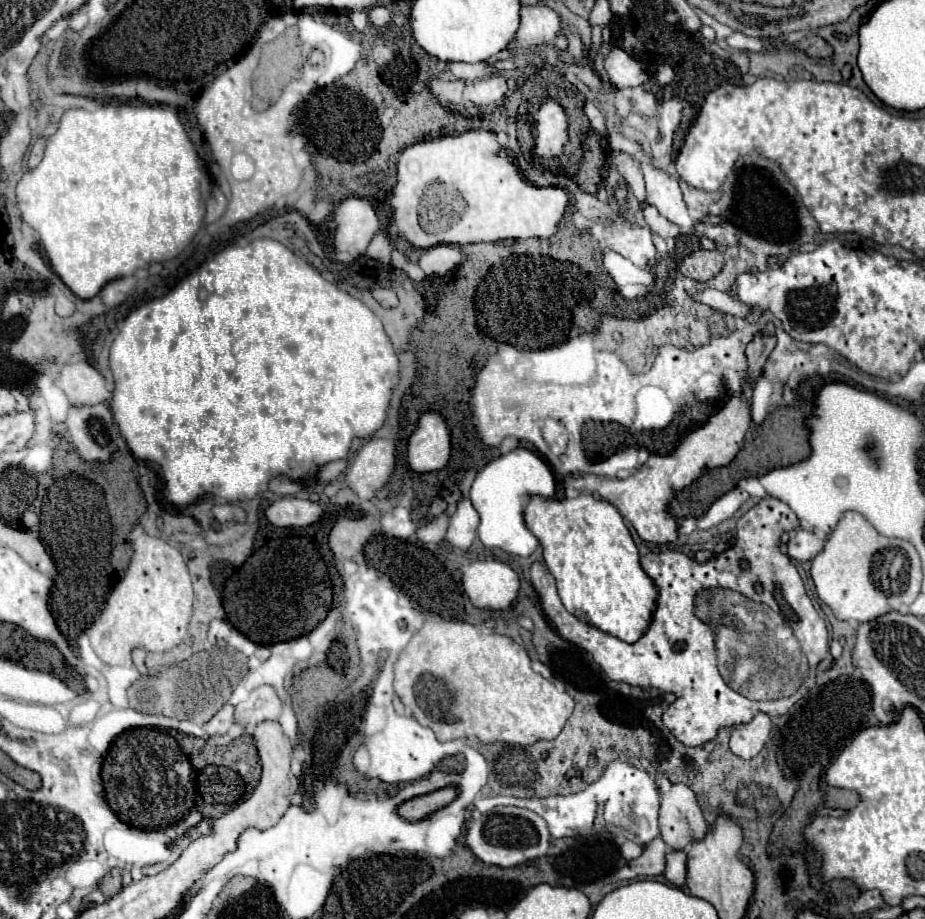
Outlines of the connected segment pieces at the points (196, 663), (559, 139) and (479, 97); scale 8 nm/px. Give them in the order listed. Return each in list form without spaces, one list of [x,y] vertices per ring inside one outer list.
[[[211,647],[207,651],[193,653],[189,659],[181,663],[173,663],[163,667],[157,673],[147,673],[141,679],[137,679],[129,687],[129,703],[131,707],[143,711],[143,713],[161,713],[177,719],[189,719],[193,723],[205,723],[211,719],[231,697],[233,693],[233,679],[239,675],[245,675],[247,671],[247,657],[229,647]]]
[[[547,101],[533,115],[535,117],[535,155],[537,157],[557,157],[564,154],[567,143],[567,117],[561,105],[555,101]]]
[[[491,75],[487,79],[477,79],[473,83],[467,83],[463,95],[477,103],[477,105],[491,105],[497,103],[505,97],[507,93],[507,81],[503,79],[503,75]]]

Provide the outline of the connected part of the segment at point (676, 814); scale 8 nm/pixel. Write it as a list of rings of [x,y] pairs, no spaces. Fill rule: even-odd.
[[[673,783],[671,789],[661,795],[659,827],[663,841],[671,849],[685,849],[707,833],[707,821],[691,787]]]

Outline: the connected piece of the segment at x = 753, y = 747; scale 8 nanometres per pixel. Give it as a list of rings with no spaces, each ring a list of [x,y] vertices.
[[[757,713],[753,721],[743,723],[731,731],[729,747],[741,759],[753,759],[763,745],[767,743],[771,733],[771,719],[765,713]]]

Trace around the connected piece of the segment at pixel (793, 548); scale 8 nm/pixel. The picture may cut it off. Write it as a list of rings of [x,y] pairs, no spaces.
[[[795,529],[791,531],[791,539],[789,539],[789,557],[795,561],[809,561],[813,559],[817,553],[823,551],[825,541],[821,537],[817,537],[813,531],[805,531],[805,529]]]

